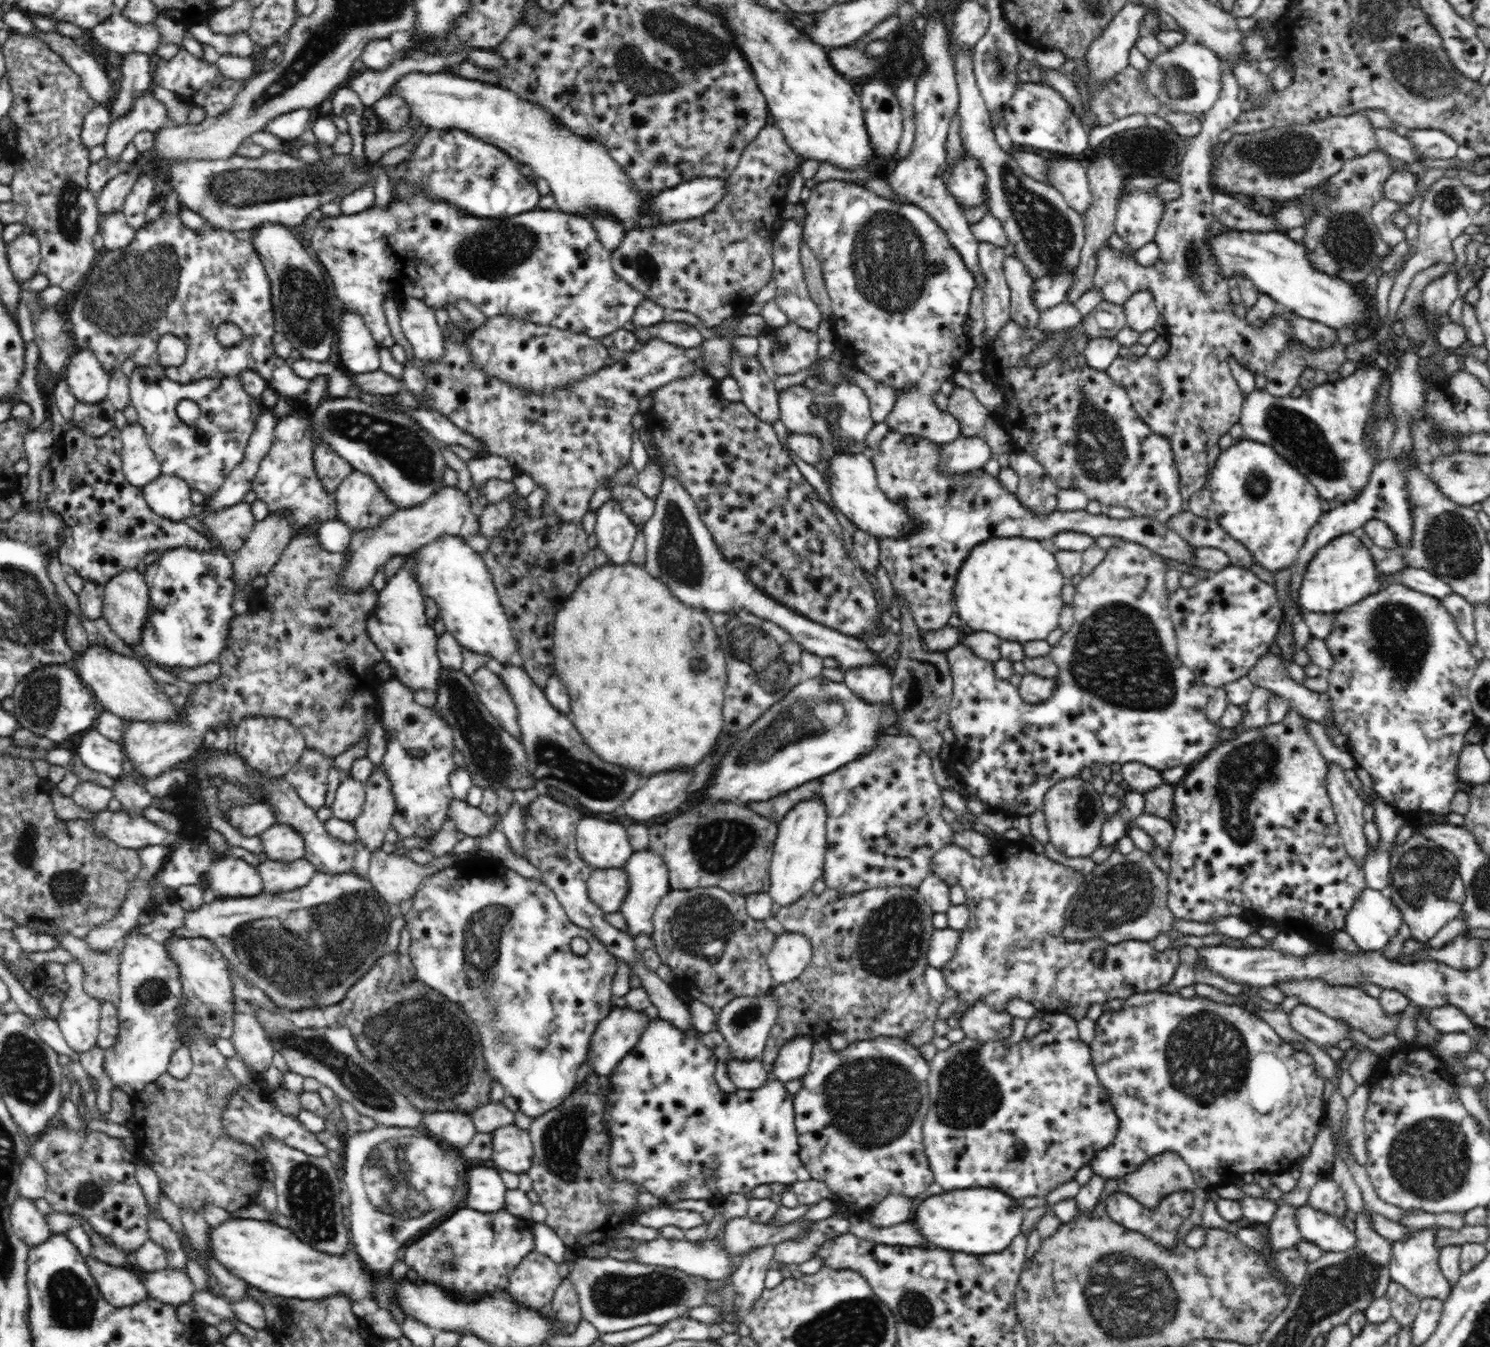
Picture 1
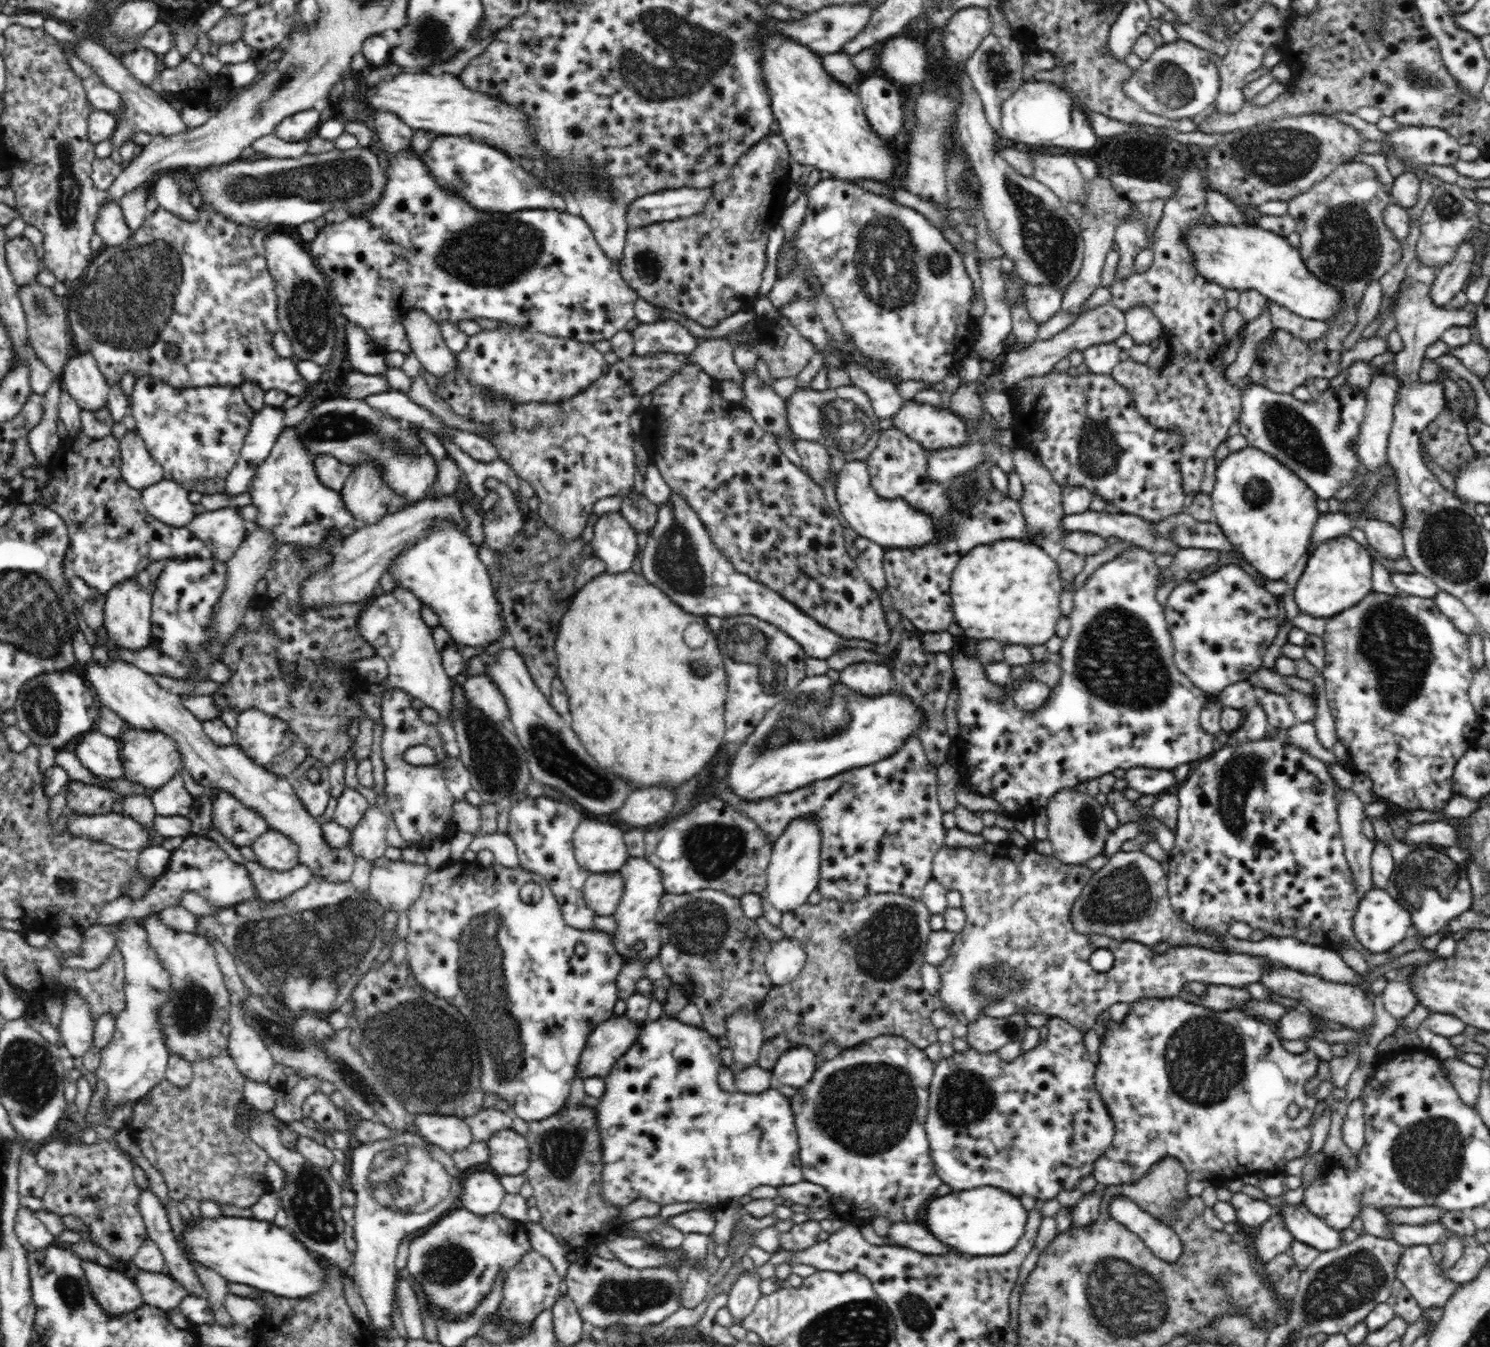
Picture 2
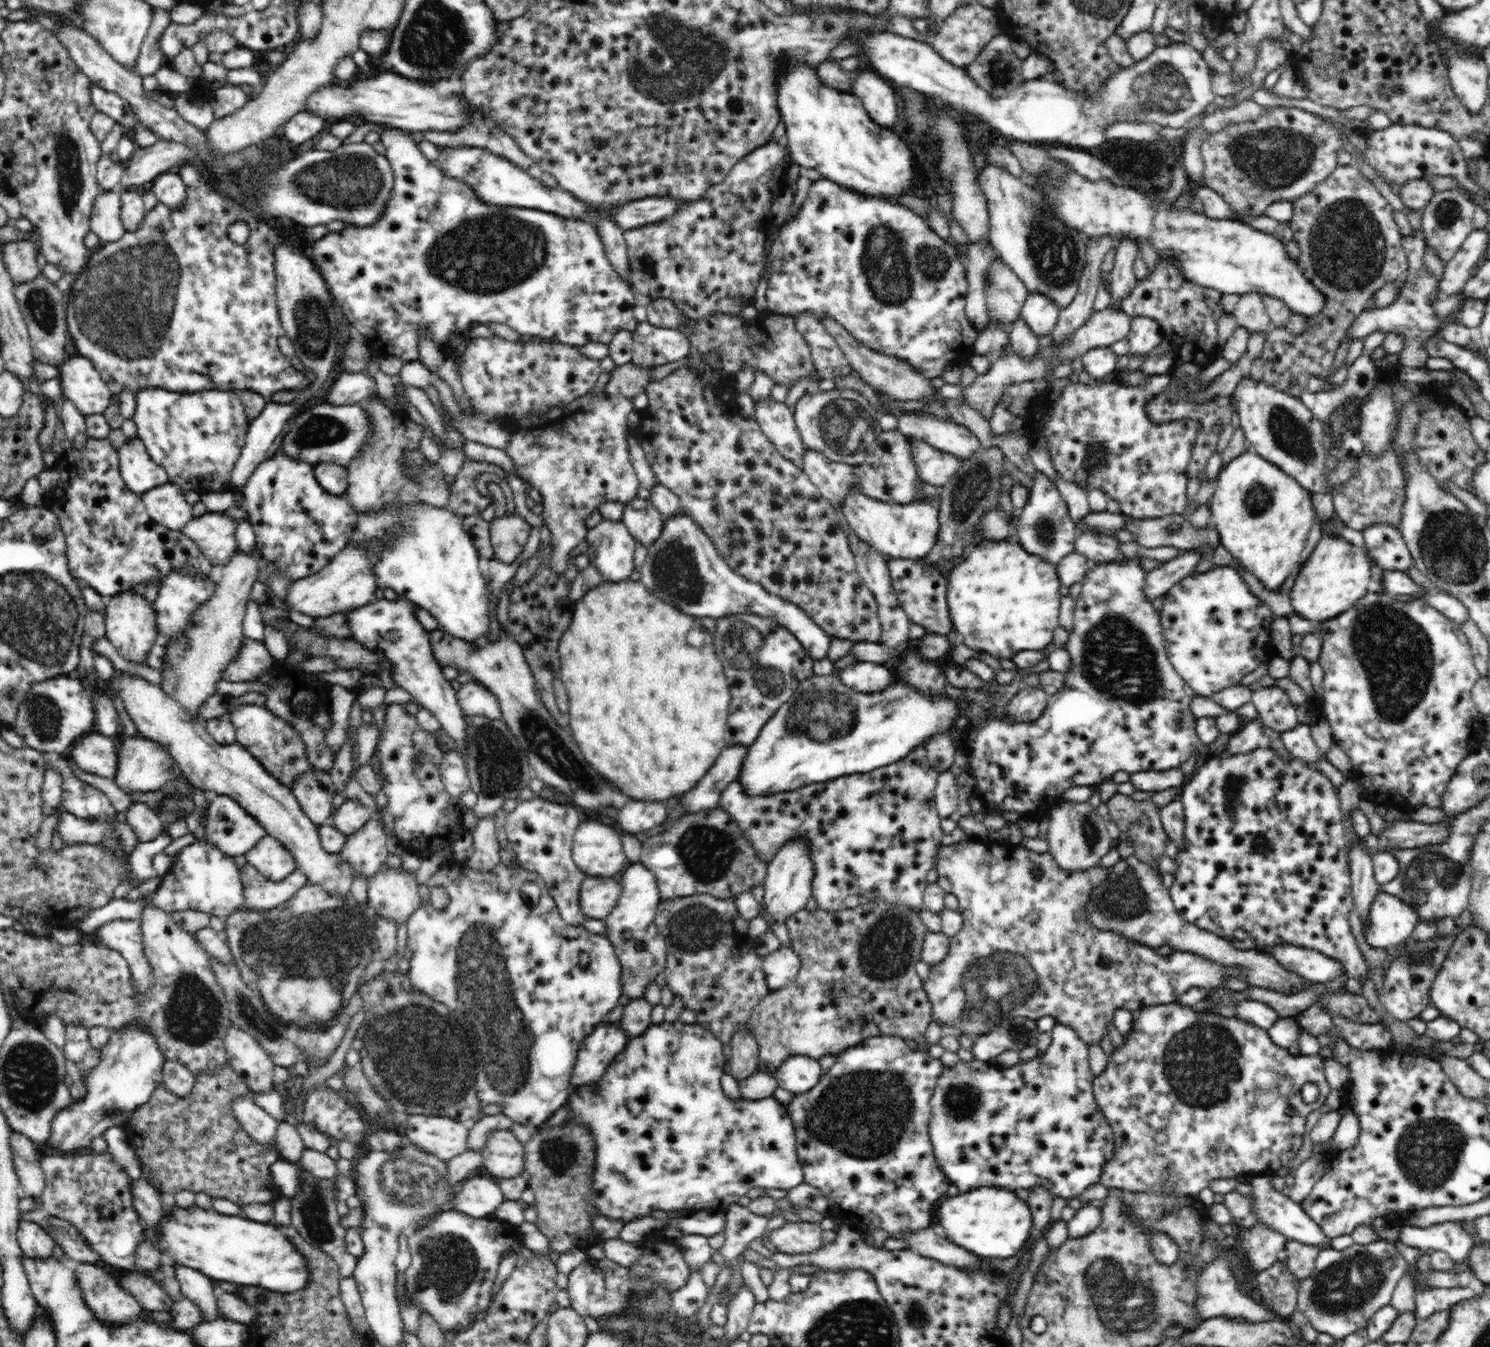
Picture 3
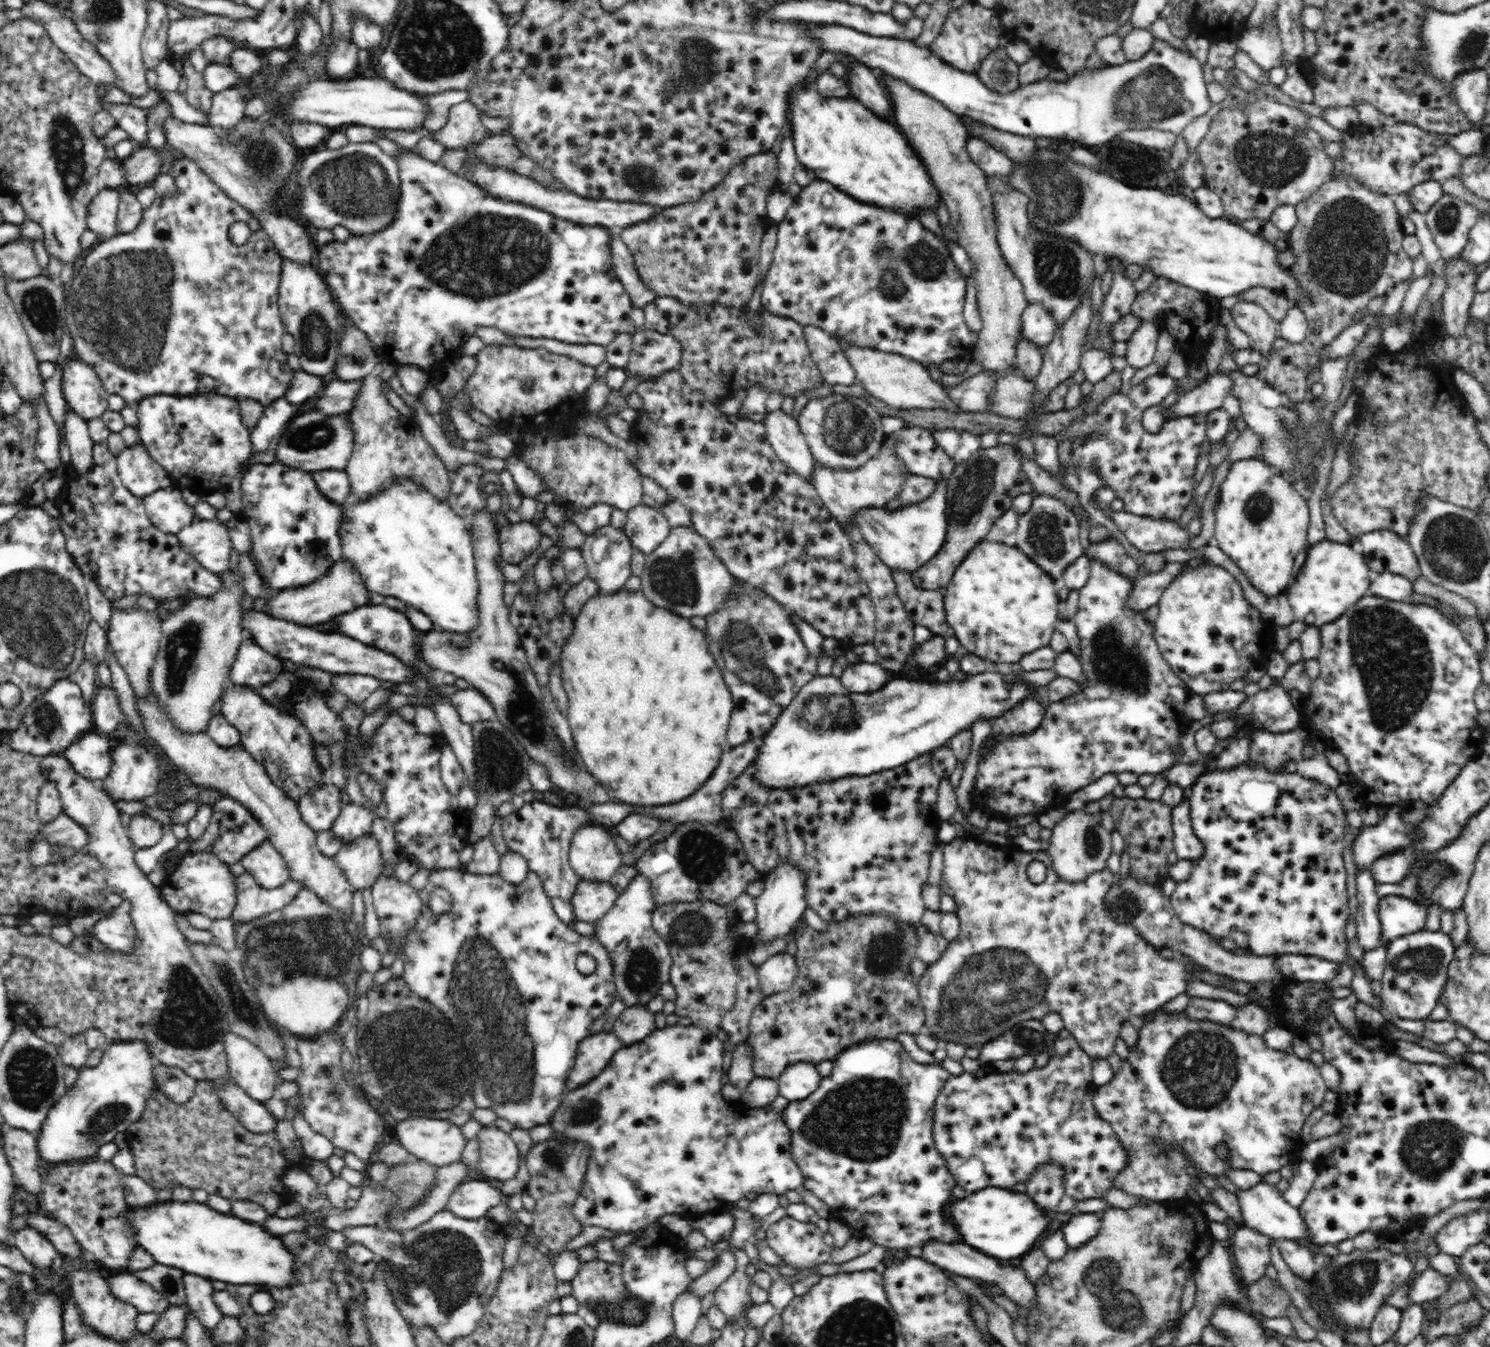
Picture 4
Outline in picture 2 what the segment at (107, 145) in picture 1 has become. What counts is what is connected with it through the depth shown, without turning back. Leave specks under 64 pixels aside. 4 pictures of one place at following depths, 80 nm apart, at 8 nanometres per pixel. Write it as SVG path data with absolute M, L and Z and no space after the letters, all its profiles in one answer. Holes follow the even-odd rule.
M82 38L72 46L72 51L82 63L88 64L88 67L104 81L108 88L116 90L121 96L123 104L127 108L122 114L118 115L117 128L110 136L109 142L114 145L114 150L118 150L121 144L132 141L132 137L139 132L147 132L153 136L172 136L178 132L189 130L189 127L183 122L179 114L171 104L163 99L161 95L152 91L149 87L143 86L130 74L130 72L121 64L121 60L115 58L103 45L96 44L92 38Z

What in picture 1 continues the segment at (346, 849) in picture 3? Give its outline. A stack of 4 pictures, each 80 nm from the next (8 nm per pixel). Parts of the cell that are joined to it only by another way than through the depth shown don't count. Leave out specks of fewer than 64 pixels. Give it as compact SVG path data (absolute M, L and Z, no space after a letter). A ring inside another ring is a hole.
M378 765L366 780L365 802L353 822L357 840L370 852L381 848L395 812L394 795L384 768Z

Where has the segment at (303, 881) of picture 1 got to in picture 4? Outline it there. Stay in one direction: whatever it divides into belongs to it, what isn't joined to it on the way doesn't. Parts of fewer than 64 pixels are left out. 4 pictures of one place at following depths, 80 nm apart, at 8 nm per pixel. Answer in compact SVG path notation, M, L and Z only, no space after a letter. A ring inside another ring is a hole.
M249 872L236 878L235 885L237 903L230 916L234 927L284 908L303 888L297 880L289 878L282 886L266 890Z

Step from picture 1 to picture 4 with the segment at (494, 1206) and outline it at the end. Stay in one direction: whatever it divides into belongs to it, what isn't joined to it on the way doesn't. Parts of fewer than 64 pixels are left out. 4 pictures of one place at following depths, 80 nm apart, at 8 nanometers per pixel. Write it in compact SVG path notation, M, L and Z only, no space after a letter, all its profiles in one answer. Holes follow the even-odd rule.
M465 1180L450 1195L445 1209L458 1218L476 1220L486 1216L490 1207L501 1204L502 1192L490 1180Z

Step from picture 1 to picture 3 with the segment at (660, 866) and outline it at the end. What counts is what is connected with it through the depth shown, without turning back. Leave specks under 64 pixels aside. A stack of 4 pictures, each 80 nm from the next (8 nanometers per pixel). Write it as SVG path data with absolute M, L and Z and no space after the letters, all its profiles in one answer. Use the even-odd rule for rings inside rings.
M641 862L628 863L620 883L622 885L620 898L612 912L603 919L606 927L603 935L610 939L614 952L620 961L620 984L623 994L626 994L630 1000L645 999L646 986L650 986L652 982L655 982L656 976L662 974L664 968L666 968L666 943L659 928L655 925L655 916L661 902L660 893L654 874L643 866Z

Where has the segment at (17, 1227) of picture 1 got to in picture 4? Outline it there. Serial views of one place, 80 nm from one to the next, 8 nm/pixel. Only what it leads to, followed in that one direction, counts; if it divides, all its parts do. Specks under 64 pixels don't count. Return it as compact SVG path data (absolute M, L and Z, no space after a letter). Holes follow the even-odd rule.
M31 1226L13 1234L13 1245L24 1255L24 1258L38 1268L49 1268L56 1254L55 1246L41 1233Z

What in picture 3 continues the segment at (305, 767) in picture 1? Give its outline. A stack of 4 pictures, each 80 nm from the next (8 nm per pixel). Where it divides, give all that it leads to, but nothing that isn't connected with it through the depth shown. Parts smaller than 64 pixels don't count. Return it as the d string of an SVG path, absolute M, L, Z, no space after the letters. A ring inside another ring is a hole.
M310 766L308 772L296 778L291 791L304 814L316 826L324 826L324 820L332 816L333 798L336 795L330 773Z

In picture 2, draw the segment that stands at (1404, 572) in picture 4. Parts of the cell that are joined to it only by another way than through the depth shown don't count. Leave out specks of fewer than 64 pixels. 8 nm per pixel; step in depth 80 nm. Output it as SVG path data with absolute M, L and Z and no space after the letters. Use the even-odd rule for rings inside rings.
M1376 519L1365 520L1360 529L1364 531L1370 547L1384 559L1392 561L1405 558L1405 547L1401 530L1390 523Z

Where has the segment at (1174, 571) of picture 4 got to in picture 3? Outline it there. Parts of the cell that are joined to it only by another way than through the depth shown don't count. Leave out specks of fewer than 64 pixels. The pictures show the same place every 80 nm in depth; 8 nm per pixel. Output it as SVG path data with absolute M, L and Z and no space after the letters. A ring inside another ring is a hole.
M1190 550L1190 552L1164 563L1160 568L1149 571L1145 578L1146 588L1144 588L1146 601L1152 603L1156 598L1166 594L1176 581L1192 576L1202 558L1203 554L1192 553L1192 550Z

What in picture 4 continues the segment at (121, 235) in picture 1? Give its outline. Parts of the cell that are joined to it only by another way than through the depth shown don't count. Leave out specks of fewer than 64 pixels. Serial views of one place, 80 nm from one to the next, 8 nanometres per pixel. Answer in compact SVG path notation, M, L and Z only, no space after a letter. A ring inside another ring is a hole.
M102 188L99 194L89 204L87 228L98 236L112 238L118 234L115 232L117 208L121 189Z

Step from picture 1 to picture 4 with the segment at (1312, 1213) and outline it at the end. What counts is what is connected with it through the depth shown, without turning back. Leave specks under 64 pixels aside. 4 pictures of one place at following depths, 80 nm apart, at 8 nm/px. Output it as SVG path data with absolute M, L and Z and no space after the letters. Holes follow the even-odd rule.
M1260 1181L1256 1186L1252 1186L1248 1190L1238 1189L1235 1195L1237 1196L1242 1213L1243 1226L1253 1228L1276 1240L1304 1238L1310 1242L1308 1236L1308 1229L1310 1228L1305 1226L1304 1219L1300 1216L1298 1208L1288 1204L1276 1186Z

